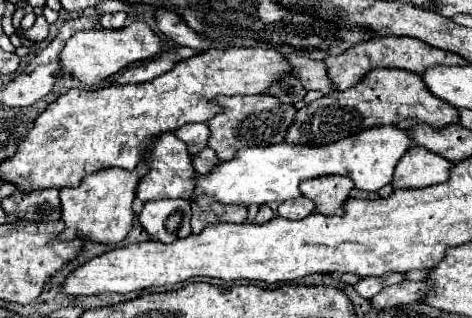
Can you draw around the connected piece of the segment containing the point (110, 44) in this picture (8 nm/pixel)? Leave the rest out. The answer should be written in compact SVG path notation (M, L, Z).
M135 20L129 26L117 28L117 30L103 30L103 28L81 30L81 32L75 32L67 40L67 44L61 52L61 66L63 66L63 72L69 72L71 76L79 78L83 84L91 86L103 78L113 76L115 72L119 72L121 68L125 68L129 64L153 58L157 52L161 52L161 46L163 46L163 42L161 42L159 34L155 34L141 20Z

